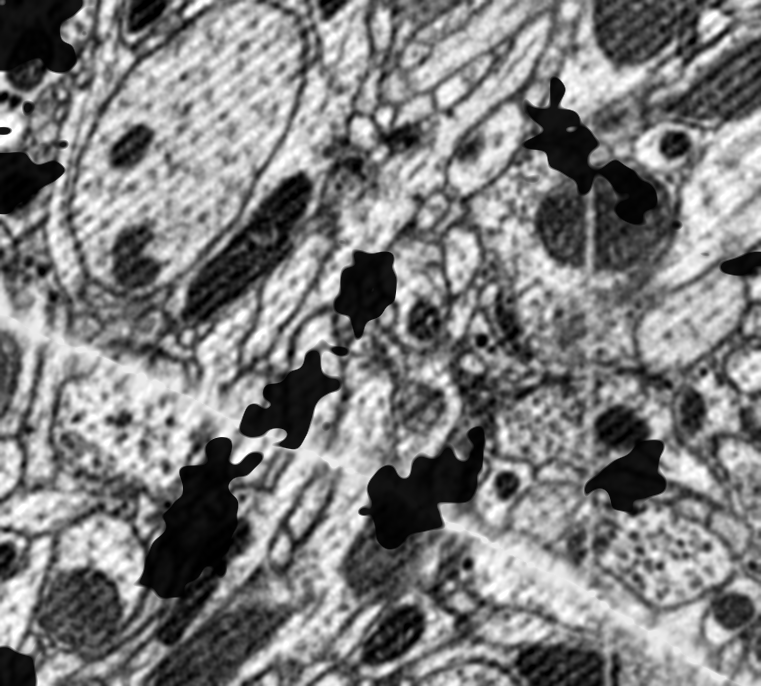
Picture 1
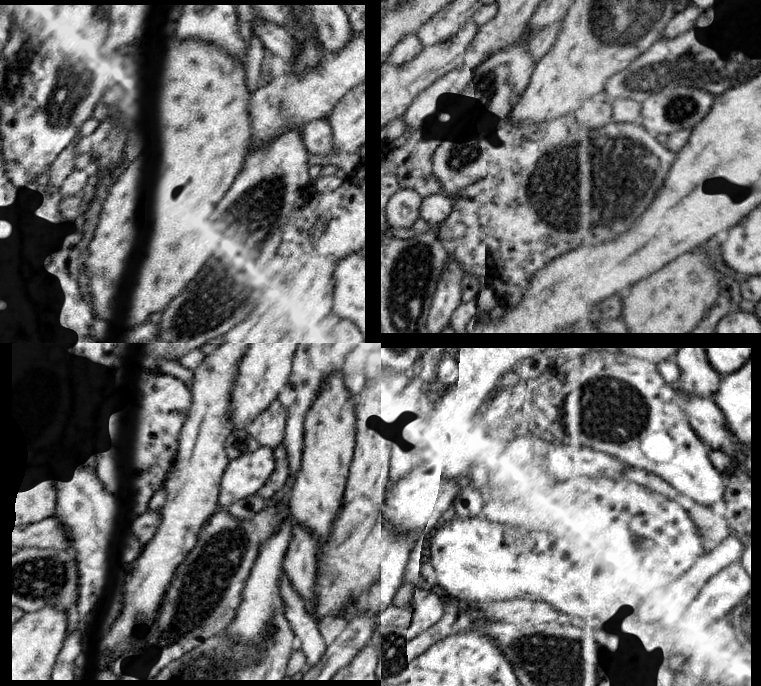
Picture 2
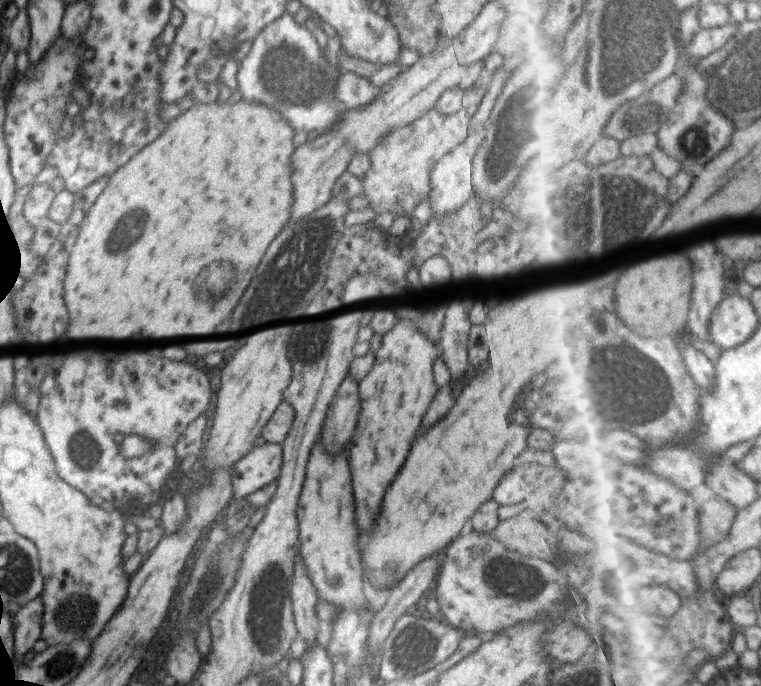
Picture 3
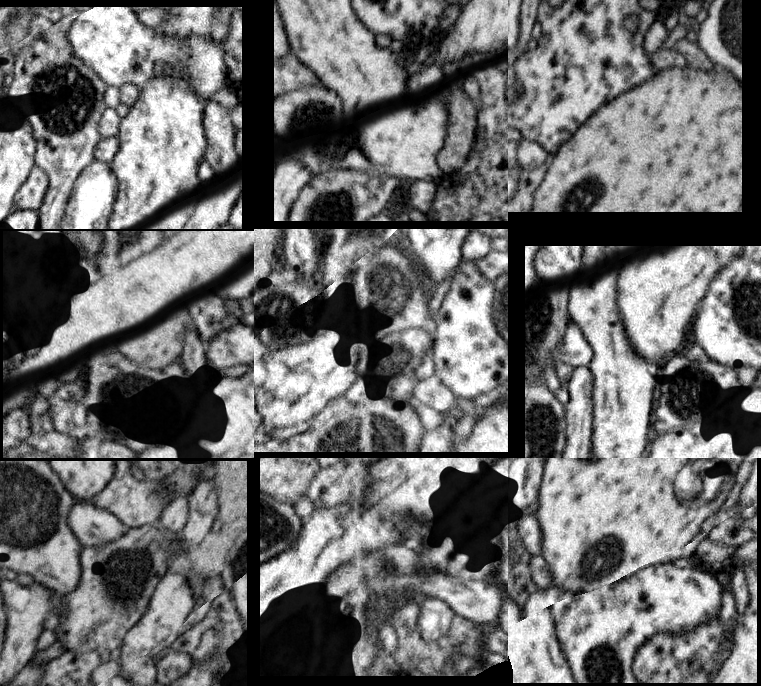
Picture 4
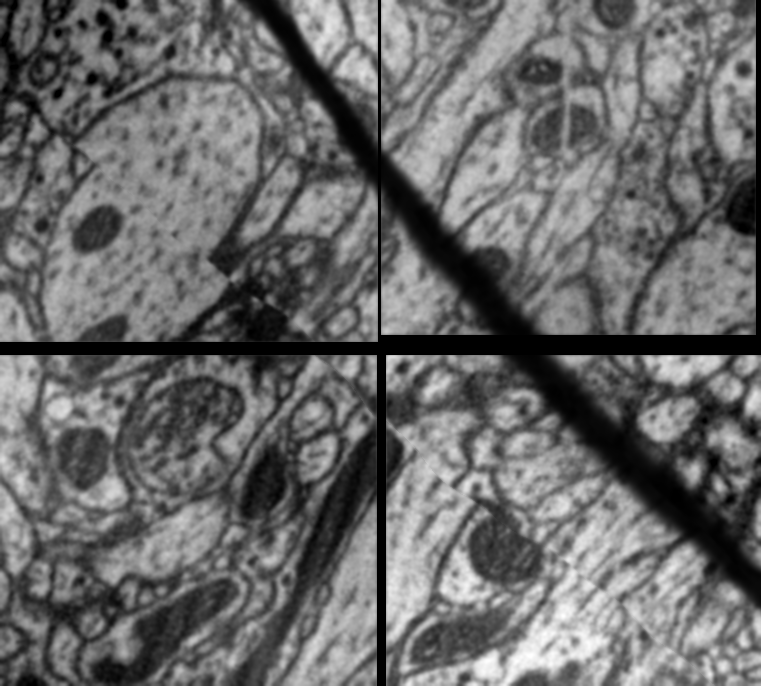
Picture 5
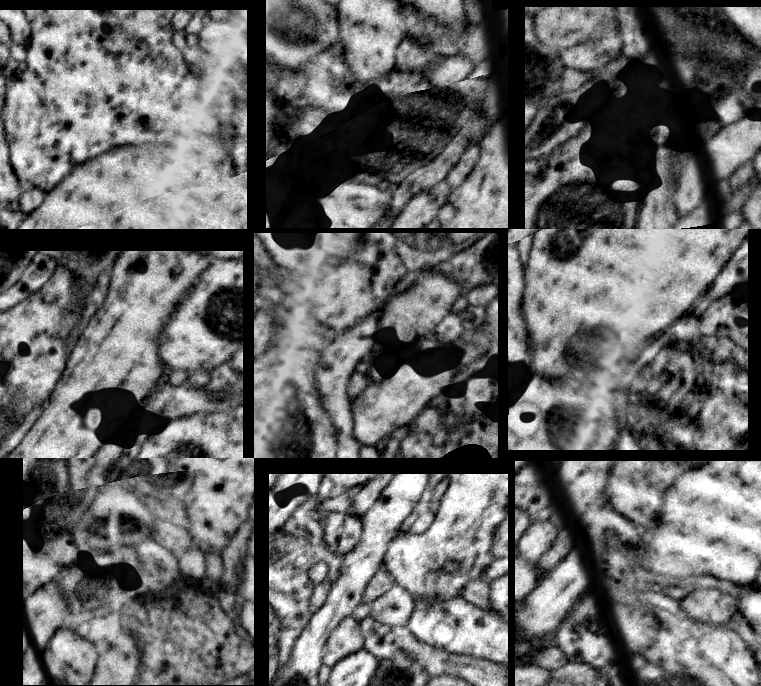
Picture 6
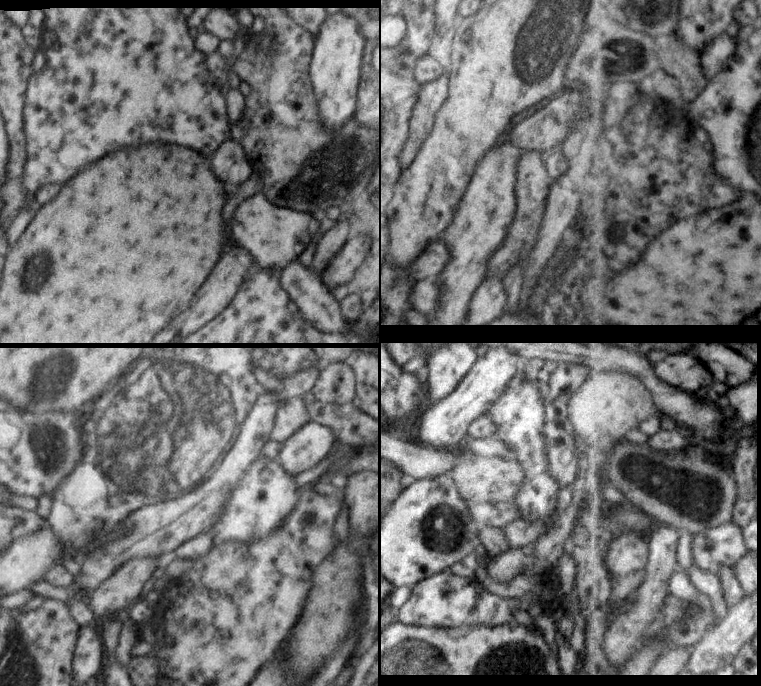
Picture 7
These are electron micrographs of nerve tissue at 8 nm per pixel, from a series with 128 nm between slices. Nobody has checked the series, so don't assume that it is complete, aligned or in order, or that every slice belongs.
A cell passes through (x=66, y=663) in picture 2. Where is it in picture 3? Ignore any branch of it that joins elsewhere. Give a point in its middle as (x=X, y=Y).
(x=27, y=622)

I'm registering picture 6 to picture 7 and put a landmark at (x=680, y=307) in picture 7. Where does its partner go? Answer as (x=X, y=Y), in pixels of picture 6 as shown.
(x=684, y=550)

